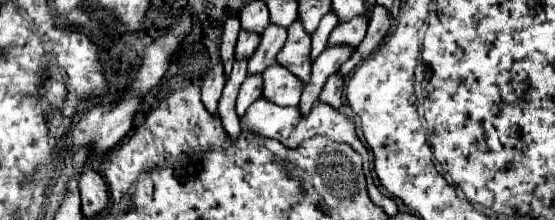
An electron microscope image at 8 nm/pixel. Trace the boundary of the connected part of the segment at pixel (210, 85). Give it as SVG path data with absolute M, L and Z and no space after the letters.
M218 63L212 73L208 73L208 77L204 79L202 83L202 103L204 107L208 109L208 113L216 113L216 107L218 107L218 99L220 99L220 93L224 89L224 71L222 71L222 65Z

